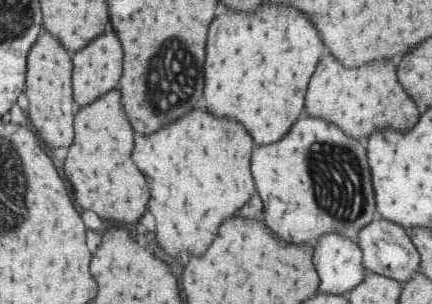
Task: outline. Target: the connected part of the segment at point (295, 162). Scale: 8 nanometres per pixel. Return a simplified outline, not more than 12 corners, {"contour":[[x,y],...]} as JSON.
{"contour":[[300,119],[254,147],[266,225],[356,239],[378,216],[366,144]]}

